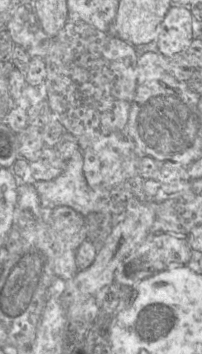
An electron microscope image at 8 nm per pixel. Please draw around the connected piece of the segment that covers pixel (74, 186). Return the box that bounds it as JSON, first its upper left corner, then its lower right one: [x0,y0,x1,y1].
[32,149,109,217]

